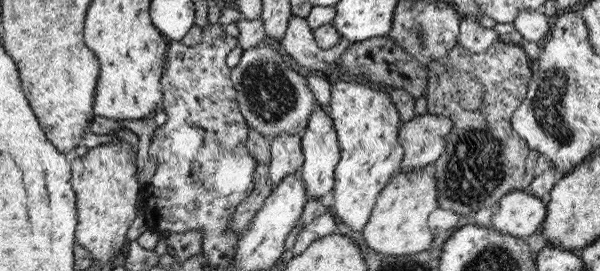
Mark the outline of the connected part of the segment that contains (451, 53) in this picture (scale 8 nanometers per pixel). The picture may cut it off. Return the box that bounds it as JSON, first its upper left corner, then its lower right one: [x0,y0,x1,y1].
[425,39,538,215]

